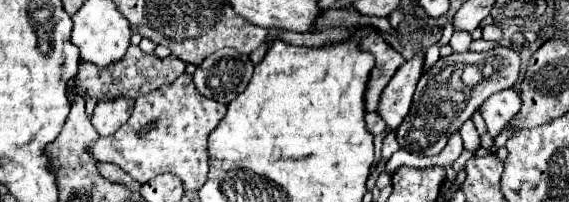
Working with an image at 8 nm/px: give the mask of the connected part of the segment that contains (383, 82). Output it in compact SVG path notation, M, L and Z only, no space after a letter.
M369 36L363 40L363 48L375 54L375 68L371 70L371 80L367 86L367 112L375 112L379 106L379 98L383 88L389 84L393 74L405 62L405 58L393 50L381 36Z

